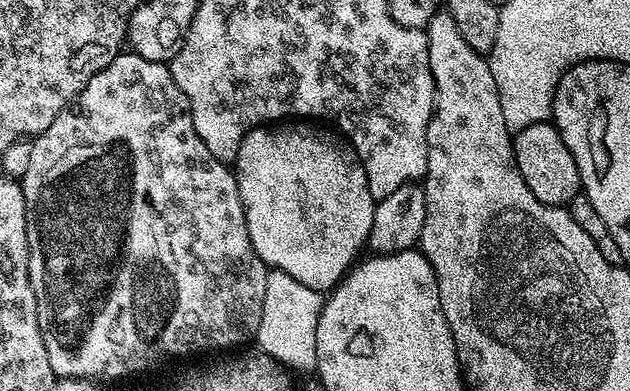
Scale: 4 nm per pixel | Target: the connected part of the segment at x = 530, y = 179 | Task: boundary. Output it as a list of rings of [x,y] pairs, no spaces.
[[[549,121],[538,125],[526,125],[526,129],[515,132],[512,148],[518,165],[518,173],[526,183],[526,189],[551,207],[563,207],[571,204],[572,198],[581,194],[580,174],[578,165],[574,165],[574,157],[562,141],[556,124]]]

